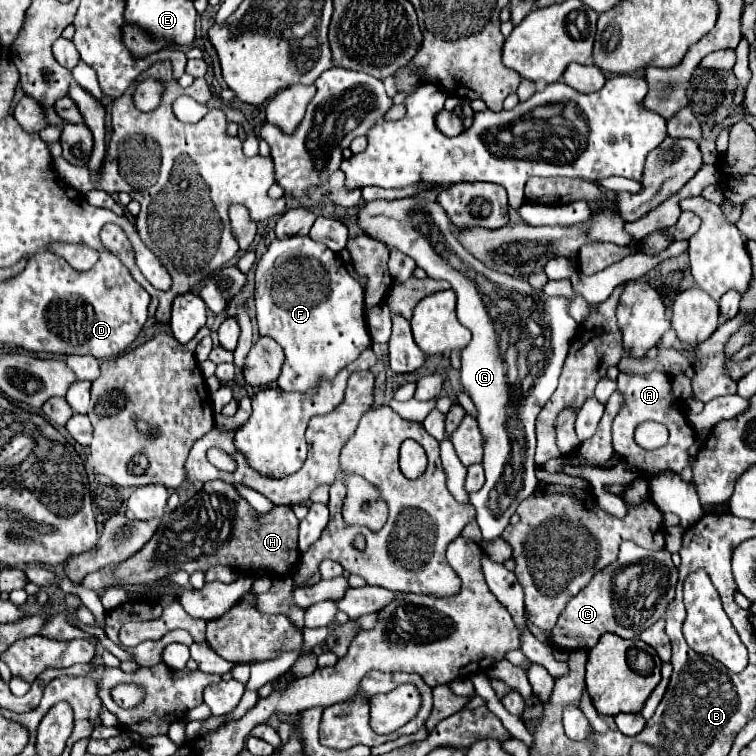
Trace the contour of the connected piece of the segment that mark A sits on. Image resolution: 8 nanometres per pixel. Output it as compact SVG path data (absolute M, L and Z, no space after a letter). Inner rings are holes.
M651 371L647 375L623 375L623 373L619 373L617 393L621 393L625 399L621 411L613 419L613 447L621 455L621 459L627 461L629 465L635 465L639 475L643 475L643 477L645 475L655 477L663 471L671 471L671 473L679 475L689 465L689 459L691 459L689 447L695 443L695 431L687 421L685 409L677 403L677 399L671 397L673 395L671 377L663 371ZM645 421L663 423L669 429L669 443L665 447L645 451L643 447L639 447L635 443L635 437L633 437L635 429L637 429L637 425L641 425Z

